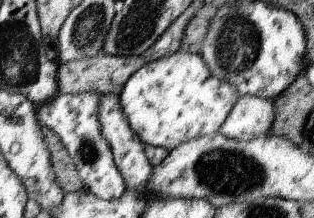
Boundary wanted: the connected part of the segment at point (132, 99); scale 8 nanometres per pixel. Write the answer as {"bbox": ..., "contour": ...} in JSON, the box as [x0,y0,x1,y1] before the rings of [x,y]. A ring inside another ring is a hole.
{"bbox":[120,51,239,151],"contour":[[[178,51],[172,56],[162,57],[153,63],[146,64],[126,82],[125,90],[120,94],[122,112],[130,122],[130,128],[137,133],[145,145],[167,148],[169,151],[180,147],[182,143],[218,133],[238,102],[239,94],[235,86],[226,80],[218,80],[210,72],[209,65],[200,53]]]}

